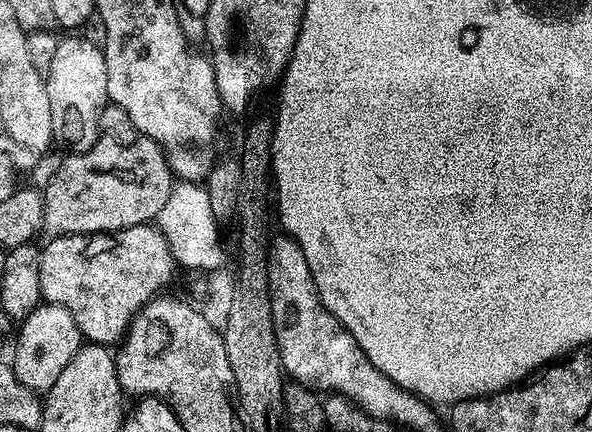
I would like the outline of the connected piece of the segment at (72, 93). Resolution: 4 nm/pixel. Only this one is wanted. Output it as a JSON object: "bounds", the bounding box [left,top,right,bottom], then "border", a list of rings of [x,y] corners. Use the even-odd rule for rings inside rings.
{"bounds":[46,35,109,153],"border":[[[68,35],[58,43],[54,59],[50,62],[50,71],[46,75],[48,94],[50,95],[50,117],[52,134],[74,153],[84,153],[100,140],[98,115],[102,107],[109,104],[106,91],[106,59],[103,49],[94,47],[82,35]]]}

